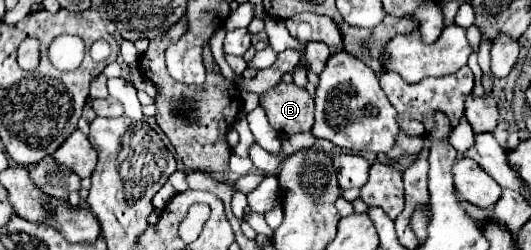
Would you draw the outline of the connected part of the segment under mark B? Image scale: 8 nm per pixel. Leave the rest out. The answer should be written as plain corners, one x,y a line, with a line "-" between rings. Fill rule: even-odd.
280,82
270,92
262,92
260,106
266,112
270,126
280,136
306,132
314,126
314,100
306,88
300,88
294,82

